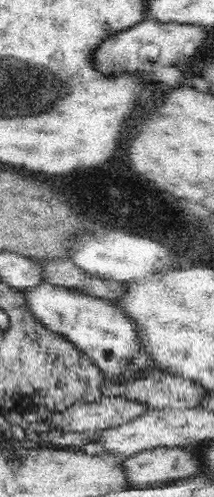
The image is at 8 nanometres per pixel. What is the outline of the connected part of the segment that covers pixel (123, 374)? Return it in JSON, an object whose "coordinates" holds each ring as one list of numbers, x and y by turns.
{"coordinates":[[43,282,36,286,20,288,28,311,46,331,64,335,78,351,82,351,107,378,115,382,128,382,142,370,153,368,138,345,138,329,134,321,111,304,109,299,78,293,68,287]]}

